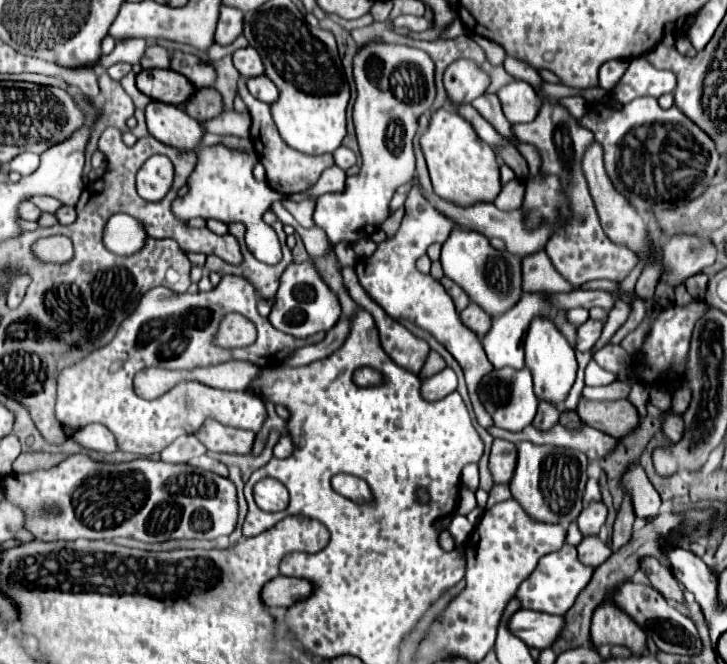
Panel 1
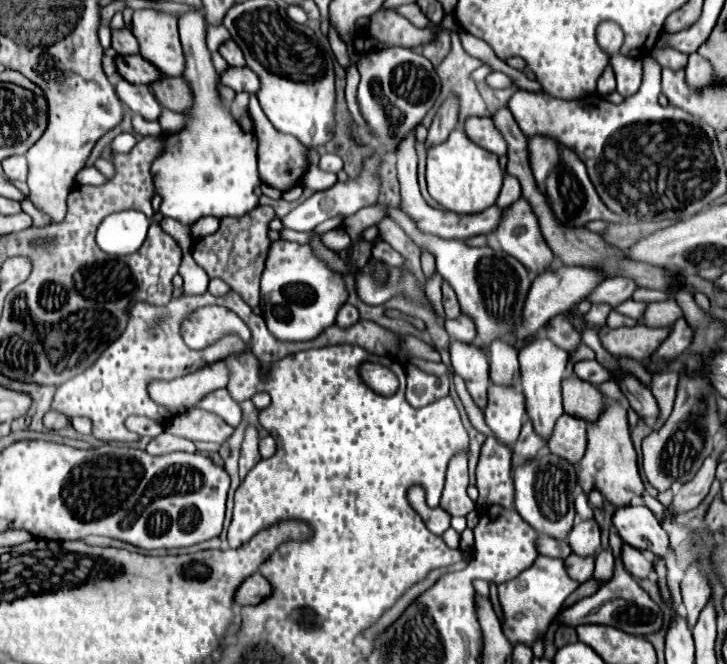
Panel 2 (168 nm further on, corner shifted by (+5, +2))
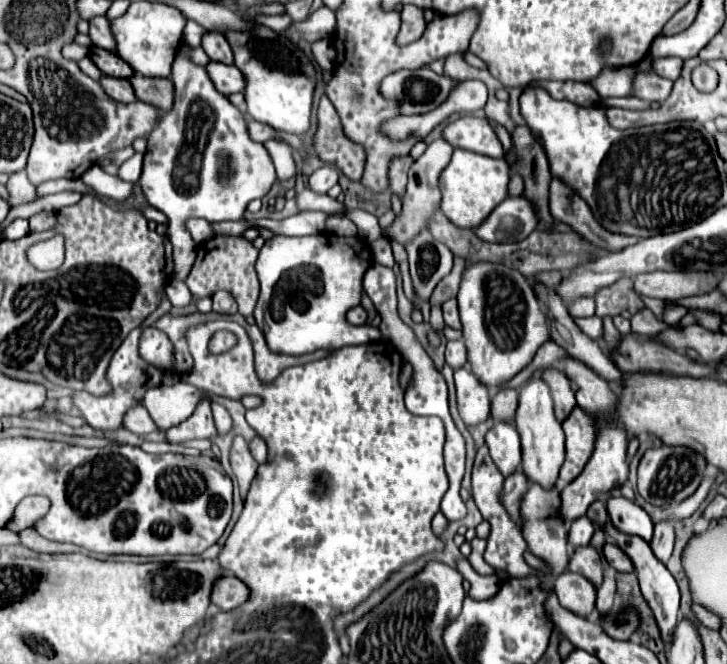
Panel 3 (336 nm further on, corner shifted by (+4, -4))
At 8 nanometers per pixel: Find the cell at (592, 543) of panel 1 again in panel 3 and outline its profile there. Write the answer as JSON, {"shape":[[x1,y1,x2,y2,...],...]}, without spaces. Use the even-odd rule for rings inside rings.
{"shape":[[561,573,555,579,555,591,559,603,583,617,589,617,591,611,595,609,595,587,591,581,585,581,585,577,577,573]]}

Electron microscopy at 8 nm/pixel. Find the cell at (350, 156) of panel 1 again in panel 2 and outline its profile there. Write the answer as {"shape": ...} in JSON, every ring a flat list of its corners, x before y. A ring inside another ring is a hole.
{"shape":[[322,153,318,167,322,171,328,171,328,173,338,173,342,169,342,159,338,155,334,155,334,153]]}

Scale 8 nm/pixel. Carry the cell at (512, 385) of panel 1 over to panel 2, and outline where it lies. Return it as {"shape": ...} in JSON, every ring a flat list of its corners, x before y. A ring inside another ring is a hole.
{"shape":[[490,385,488,389,488,407,484,409,486,425,492,429,498,443,512,447,520,435,526,409,524,395,516,387]]}

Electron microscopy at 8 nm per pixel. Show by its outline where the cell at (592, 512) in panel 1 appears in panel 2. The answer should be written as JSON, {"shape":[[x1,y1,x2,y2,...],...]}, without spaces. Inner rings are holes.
{"shape":[[594,519,576,521,568,535,568,545,572,553,580,557,594,557,600,547,600,529]]}

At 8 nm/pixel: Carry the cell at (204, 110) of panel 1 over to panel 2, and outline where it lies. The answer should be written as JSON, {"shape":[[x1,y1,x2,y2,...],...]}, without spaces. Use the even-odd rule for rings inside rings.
{"shape":[[162,77,154,83,150,83,152,93,156,95,156,101,176,113,184,113,192,107,192,95,190,95,190,87,182,77]]}

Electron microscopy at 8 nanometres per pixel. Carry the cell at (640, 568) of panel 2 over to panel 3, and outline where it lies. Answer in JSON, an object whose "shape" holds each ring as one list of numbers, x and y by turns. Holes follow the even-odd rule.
{"shape":[[607,543,607,545,603,547,603,553,605,553,607,563,609,563,613,569,617,569,617,571,621,571,621,573,631,573,631,571,633,571,633,561,629,561,629,557,625,557,625,553,621,553,621,549,617,549,617,545]]}

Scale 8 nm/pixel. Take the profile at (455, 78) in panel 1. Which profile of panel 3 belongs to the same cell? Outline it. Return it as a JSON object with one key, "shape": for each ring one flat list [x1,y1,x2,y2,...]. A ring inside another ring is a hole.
{"shape":[[441,137,441,139,435,139,417,161,413,161,413,165,409,169,407,195,403,199,403,213,389,227,389,237,391,239,397,239,399,243,405,245,407,241,411,241,427,225,429,215,433,213,433,209,439,207,441,193,437,189,437,179,439,179,439,173,445,169,445,165,451,161,451,153,453,153,453,147]]}

